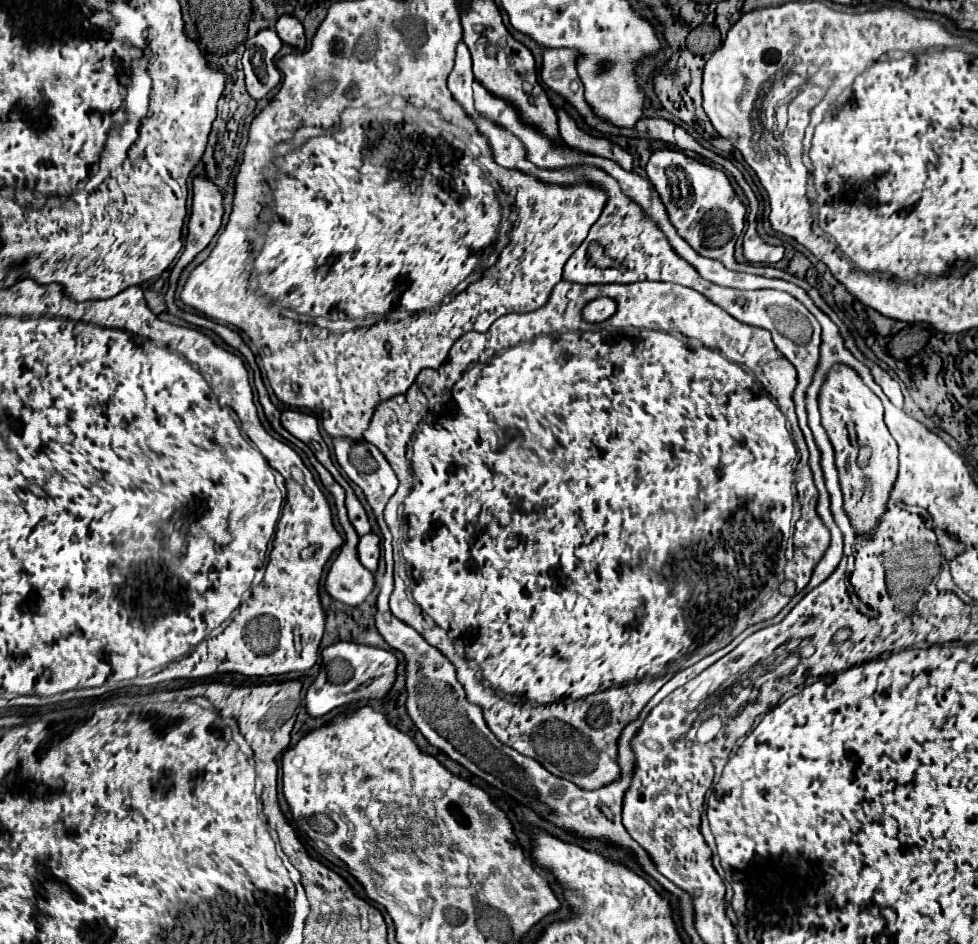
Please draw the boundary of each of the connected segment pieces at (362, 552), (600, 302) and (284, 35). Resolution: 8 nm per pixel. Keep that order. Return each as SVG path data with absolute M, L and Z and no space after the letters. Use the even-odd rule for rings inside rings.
M365 534L359 538L359 544L357 544L357 554L359 554L359 562L375 572L377 570L377 562L379 562L379 556L381 556L381 548L379 548L379 536L375 534Z
M597 298L593 302L589 302L583 308L583 320L587 322L603 322L607 318L611 318L617 312L617 302L611 298Z
M281 16L275 24L275 32L277 36L289 44L289 46L295 46L295 48L305 48L307 46L307 40L305 40L305 32L303 32L303 26L297 18L291 18L291 16Z

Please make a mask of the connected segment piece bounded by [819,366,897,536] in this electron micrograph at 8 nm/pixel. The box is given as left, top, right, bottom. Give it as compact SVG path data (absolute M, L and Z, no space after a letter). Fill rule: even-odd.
M833 366L819 396L819 410L823 426L829 434L829 440L837 454L837 468L841 478L841 490L845 500L845 512L861 536L869 536L879 524L879 518L885 512L885 502L897 478L897 442L889 434L883 422L883 404L881 400L861 382L855 370L847 366ZM859 446L871 446L873 454L865 468L859 468L855 458Z

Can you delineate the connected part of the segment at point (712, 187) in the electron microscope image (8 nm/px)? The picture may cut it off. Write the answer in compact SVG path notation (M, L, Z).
M665 148L653 152L647 164L647 174L653 190L665 204L669 220L675 226L677 234L681 234L697 254L703 250L703 230L707 230L707 218L731 218L731 230L743 230L745 206L733 192L723 170L697 162L679 150Z

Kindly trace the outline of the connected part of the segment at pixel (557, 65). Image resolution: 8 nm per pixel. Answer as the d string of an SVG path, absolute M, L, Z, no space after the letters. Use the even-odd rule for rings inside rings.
M545 50L543 52L543 64L541 64L541 80L547 84L549 90L561 94L585 120L585 124L593 130L597 130L603 136L623 136L623 130L613 128L607 122L599 122L591 114L591 108L583 100L583 84L579 82L577 70L575 70L575 54L573 50Z

